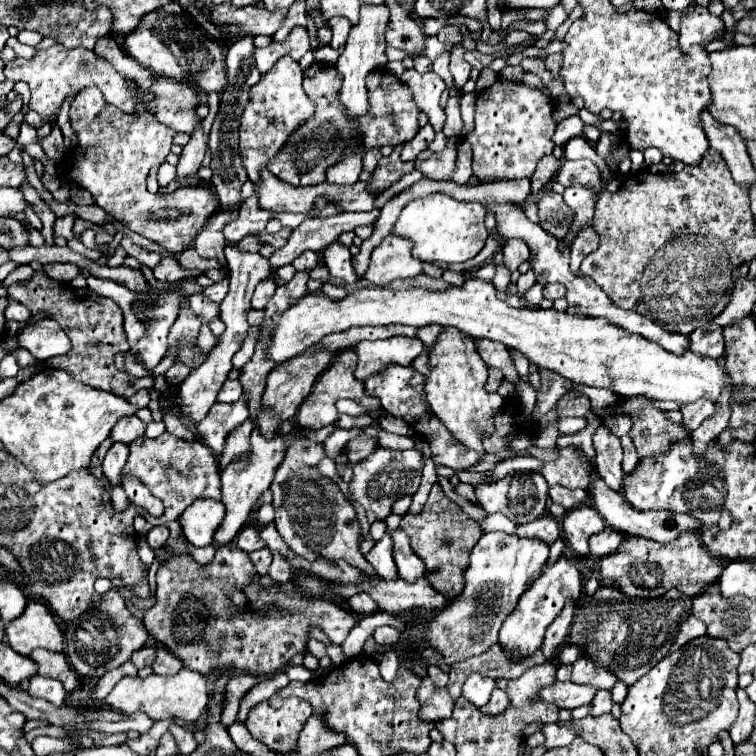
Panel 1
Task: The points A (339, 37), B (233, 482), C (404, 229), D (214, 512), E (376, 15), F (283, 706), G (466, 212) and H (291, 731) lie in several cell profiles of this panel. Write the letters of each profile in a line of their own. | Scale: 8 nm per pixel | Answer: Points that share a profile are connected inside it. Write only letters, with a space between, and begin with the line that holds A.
A
B
C G
D
E
F H

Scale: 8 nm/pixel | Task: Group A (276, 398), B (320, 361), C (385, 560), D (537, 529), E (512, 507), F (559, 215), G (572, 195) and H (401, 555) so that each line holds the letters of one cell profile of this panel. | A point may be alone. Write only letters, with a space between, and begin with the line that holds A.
A B
C
D
E
F
G
H

